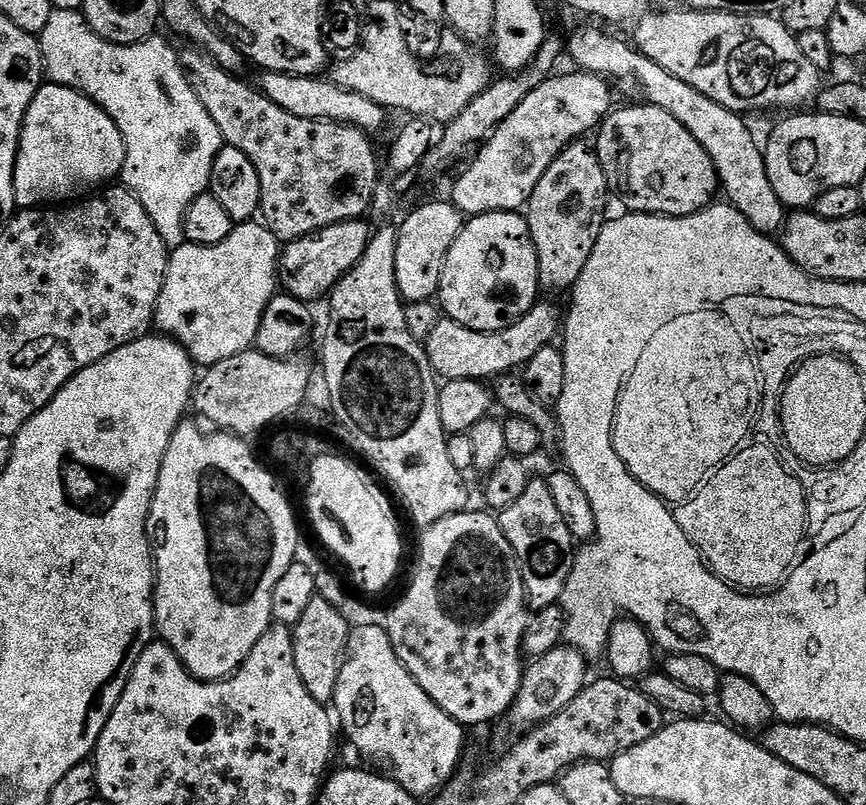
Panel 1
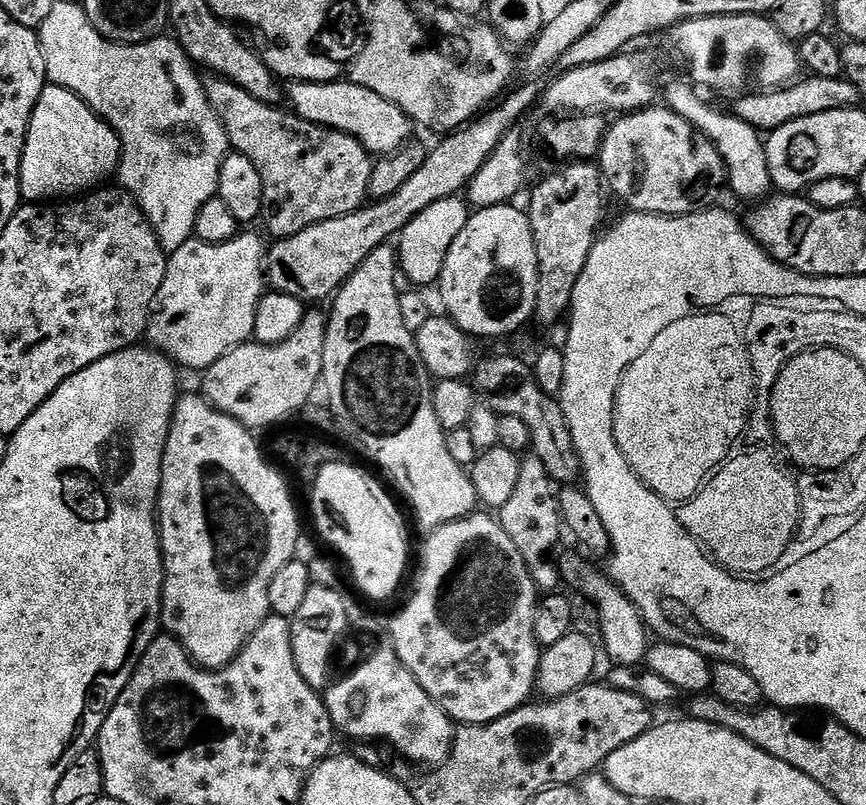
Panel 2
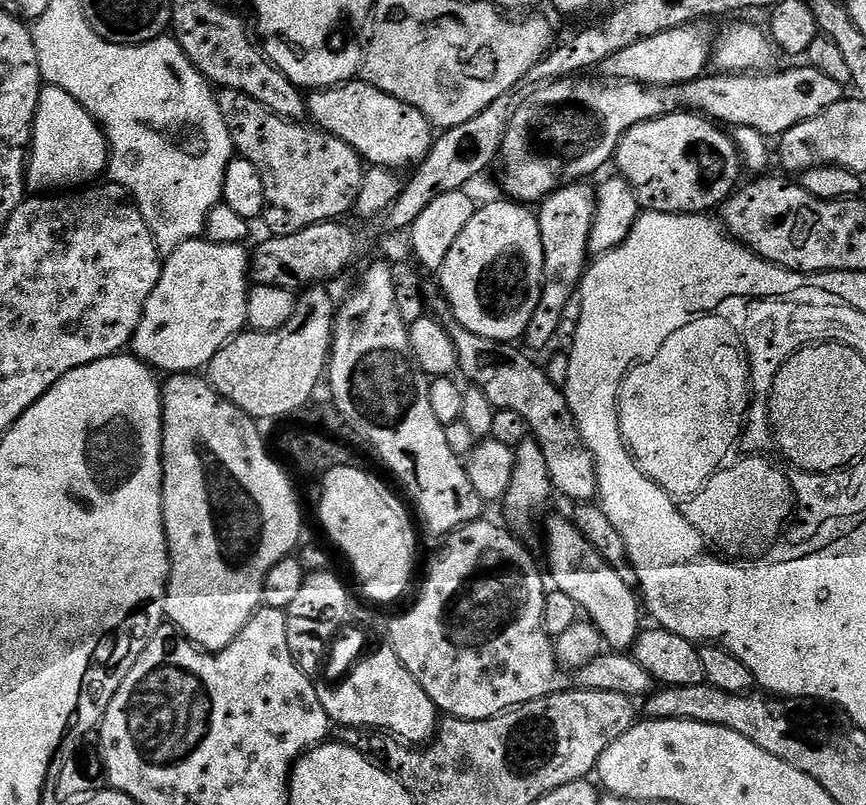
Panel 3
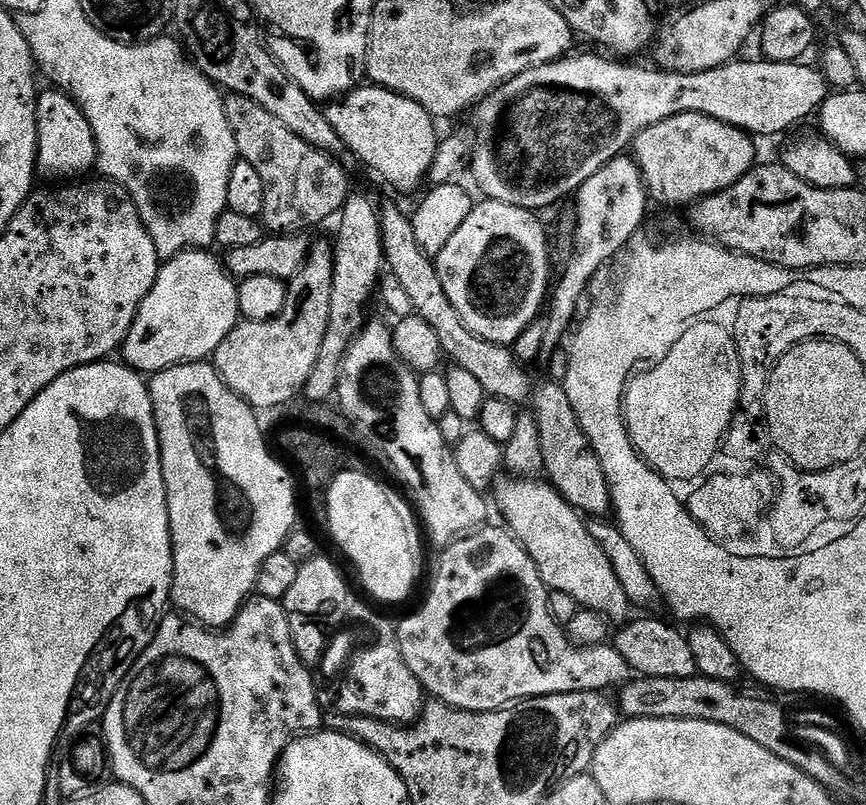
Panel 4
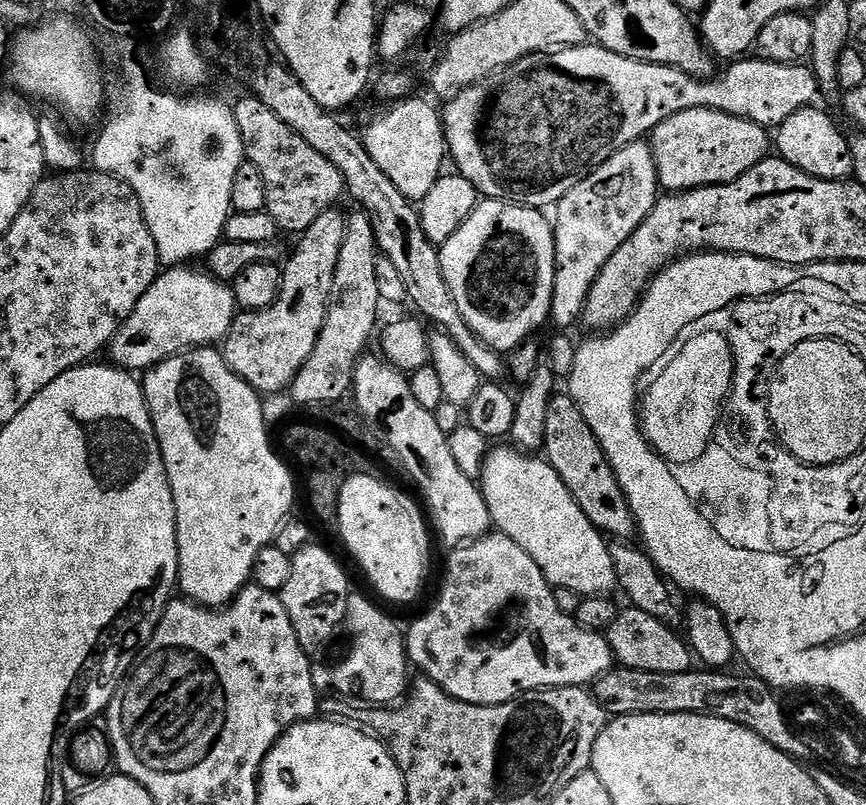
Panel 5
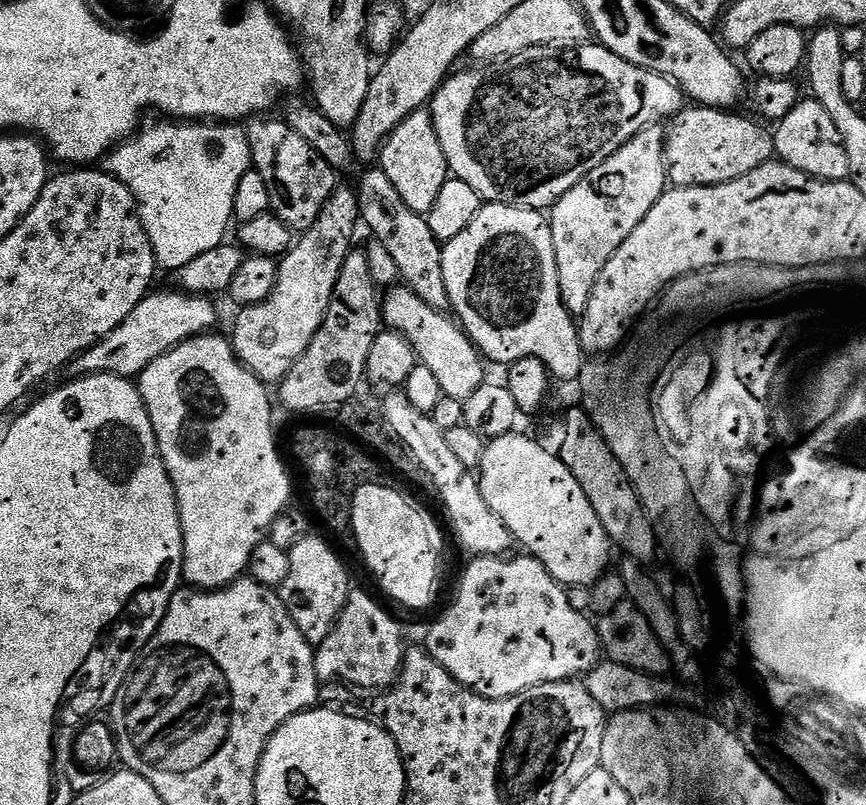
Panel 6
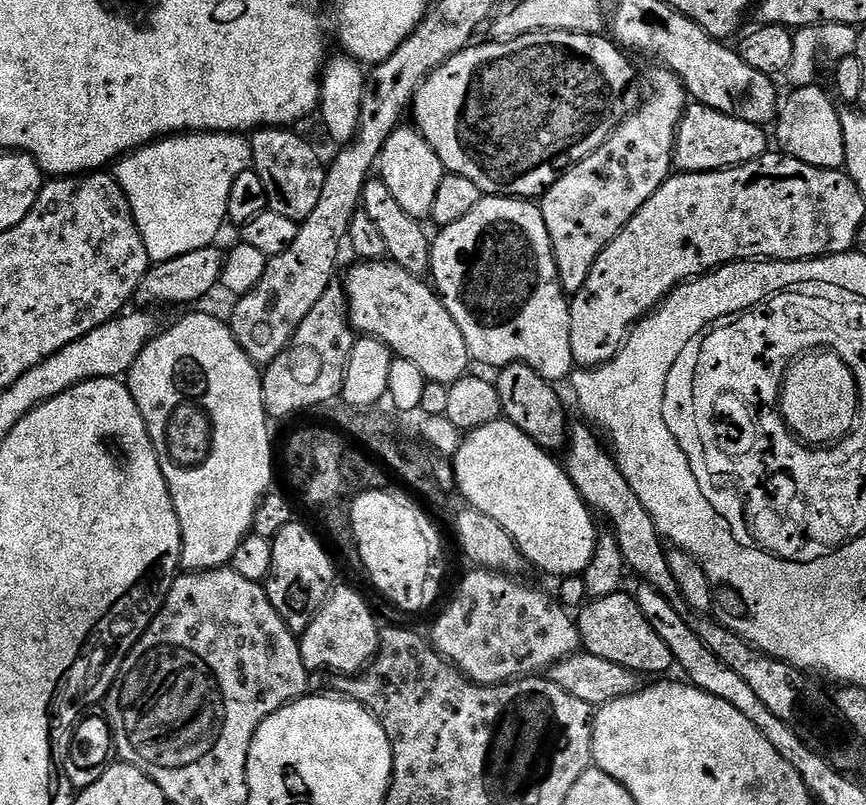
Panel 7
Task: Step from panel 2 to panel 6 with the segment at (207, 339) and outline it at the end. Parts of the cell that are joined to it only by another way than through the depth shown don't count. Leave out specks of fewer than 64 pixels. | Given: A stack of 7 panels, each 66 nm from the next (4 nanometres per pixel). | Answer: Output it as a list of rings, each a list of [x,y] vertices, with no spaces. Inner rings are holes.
[[[185,291],[156,292],[144,301],[115,328],[109,336],[101,336],[95,346],[81,352],[72,361],[71,371],[76,374],[108,372],[112,376],[139,377],[141,370],[154,358],[177,348],[183,340],[205,335],[216,324],[216,308],[207,295],[191,295]]]

